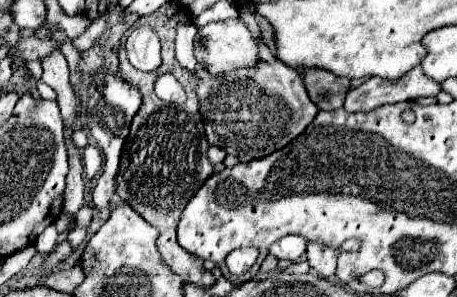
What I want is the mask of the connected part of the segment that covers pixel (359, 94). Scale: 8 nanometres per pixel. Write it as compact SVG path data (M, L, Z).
M415 66L403 78L387 80L371 76L361 86L347 92L345 110L347 112L369 112L385 104L397 104L403 100L415 100L417 96L437 96L441 84L425 76L421 66Z

